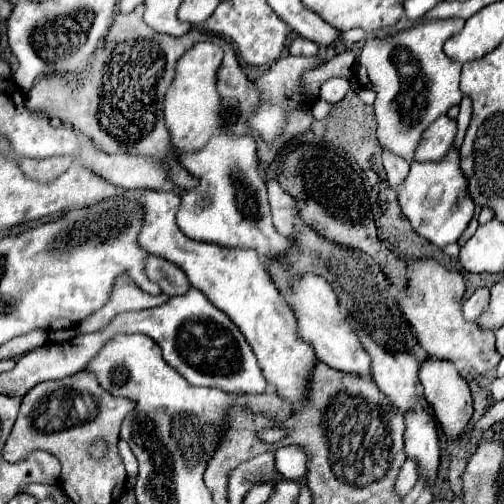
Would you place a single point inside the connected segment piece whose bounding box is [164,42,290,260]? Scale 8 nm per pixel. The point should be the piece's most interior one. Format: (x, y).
(229, 207)

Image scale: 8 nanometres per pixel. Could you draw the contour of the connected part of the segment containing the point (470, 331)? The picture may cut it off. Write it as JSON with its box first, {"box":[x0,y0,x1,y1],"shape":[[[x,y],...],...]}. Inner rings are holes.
{"box":[396,258,500,374],"shape":[[[420,258],[414,262],[414,270],[406,282],[406,290],[396,298],[402,318],[408,322],[420,348],[440,360],[466,360],[478,374],[490,374],[498,362],[500,354],[494,348],[494,332],[480,332],[476,322],[466,322],[462,316],[462,296],[466,284],[460,272],[446,270],[432,258]]]}

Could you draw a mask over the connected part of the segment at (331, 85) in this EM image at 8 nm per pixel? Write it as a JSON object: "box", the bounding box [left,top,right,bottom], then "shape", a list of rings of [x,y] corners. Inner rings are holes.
{"box":[320,78,350,104],"shape":[[[330,78],[330,80],[326,80],[322,84],[320,98],[330,102],[330,104],[336,104],[336,102],[340,102],[346,96],[348,90],[350,90],[350,82],[348,80],[344,80],[344,78]]]}

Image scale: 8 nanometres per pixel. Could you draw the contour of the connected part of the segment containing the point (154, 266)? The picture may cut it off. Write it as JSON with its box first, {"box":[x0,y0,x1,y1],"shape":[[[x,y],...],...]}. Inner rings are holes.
{"box":[146,256,190,296],"shape":[[[148,256],[146,258],[146,276],[156,282],[166,296],[178,296],[184,294],[190,284],[186,280],[186,274],[176,268],[172,262],[158,258],[158,256]]]}

